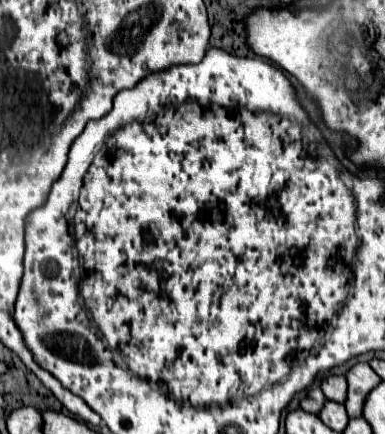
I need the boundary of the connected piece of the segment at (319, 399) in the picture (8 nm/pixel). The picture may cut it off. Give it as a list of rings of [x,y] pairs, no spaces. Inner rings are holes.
[[[312,385],[310,391],[306,393],[306,397],[300,399],[300,407],[302,407],[304,411],[308,411],[308,413],[318,413],[318,411],[322,409],[324,401],[326,401],[326,397],[324,397],[324,393],[320,391],[320,387],[318,387],[318,385]]]

